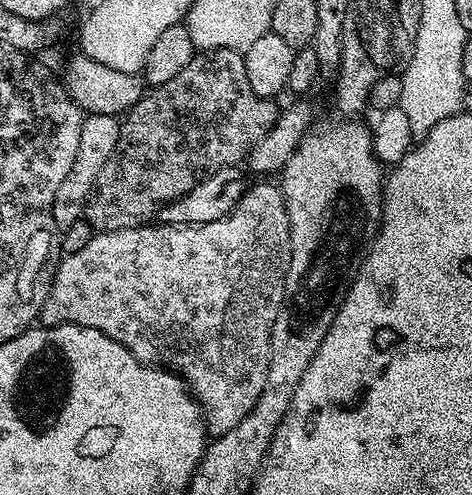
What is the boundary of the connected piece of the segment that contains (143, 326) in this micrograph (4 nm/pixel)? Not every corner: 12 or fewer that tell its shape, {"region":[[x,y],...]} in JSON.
{"region":[[280,185],[94,233],[44,325],[179,374],[225,434],[267,384]]}

